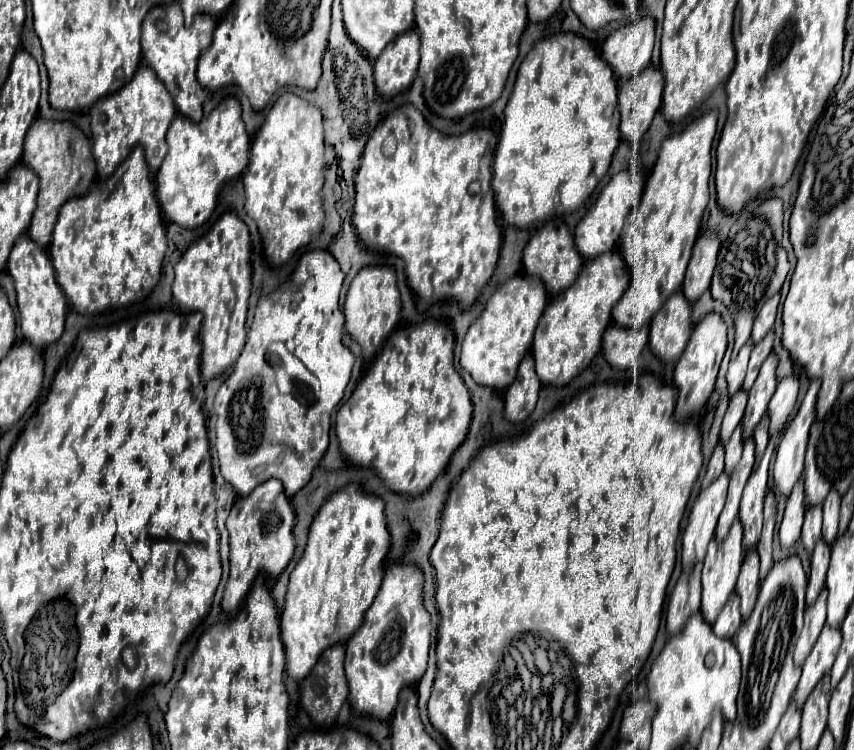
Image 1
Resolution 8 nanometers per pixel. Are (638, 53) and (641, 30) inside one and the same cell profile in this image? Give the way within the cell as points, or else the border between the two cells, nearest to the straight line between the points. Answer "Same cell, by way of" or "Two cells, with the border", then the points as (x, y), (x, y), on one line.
Same cell, by way of (643, 49), (648, 32)

